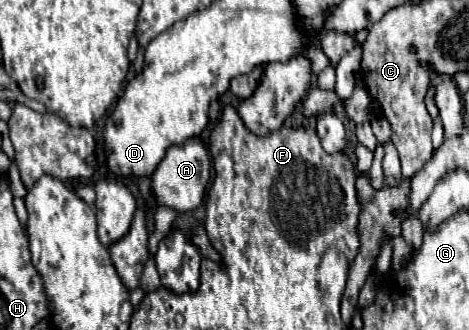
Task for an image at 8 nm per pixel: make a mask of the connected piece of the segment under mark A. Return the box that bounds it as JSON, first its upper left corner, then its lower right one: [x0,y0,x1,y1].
[153,137,211,211]

